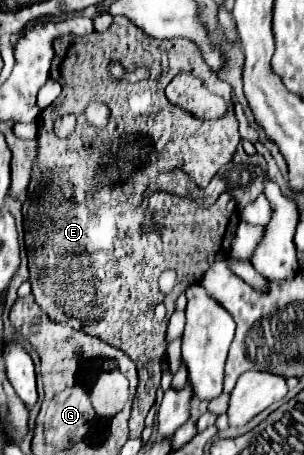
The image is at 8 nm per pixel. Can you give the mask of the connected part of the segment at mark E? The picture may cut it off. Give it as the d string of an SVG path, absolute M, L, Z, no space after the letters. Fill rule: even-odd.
M116 16L114 22L112 22L112 26L110 26L110 30L106 30L104 34L94 32L94 34L82 36L82 38L66 38L66 40L60 38L60 40L56 40L56 52L58 52L58 54L60 54L60 48L62 48L62 46L66 48L64 60L62 60L62 64L60 64L60 78L58 78L58 82L62 84L62 92L60 92L60 96L52 102L52 106L48 106L48 108L40 114L40 126L38 126L38 144L40 144L40 152L38 152L36 164L34 164L34 168L32 168L32 178L30 178L30 184L28 184L28 194L26 194L26 200L24 200L24 206L22 206L22 212L24 212L24 232L26 232L26 234L24 234L24 242L26 242L26 250L28 250L30 284L32 284L32 294L34 294L34 298L36 298L36 304L38 304L54 322L70 324L70 326L74 326L74 328L78 328L78 330L82 330L82 332L96 334L96 336L102 338L104 342L108 342L108 344L112 344L112 346L124 350L124 352L134 360L134 364L136 364L136 368L138 368L138 380L140 380L140 382L138 382L136 398L134 398L134 402L132 402L132 414L130 414L128 426L130 426L130 438L140 438L140 434L142 434L142 430L144 430L144 418L146 418L148 410L152 408L152 404L154 404L154 400L156 400L156 390L158 390L158 386L160 386L160 376L162 376L160 358L162 358L162 354L164 354L164 350L166 350L166 324L168 324L168 318L170 318L172 312L174 312L174 302L176 302L176 298L184 292L184 288L186 288L190 282L200 282L200 280L202 280L202 276L204 276L204 272L208 270L208 266L216 260L216 256L218 256L218 252L220 252L220 246L222 246L222 242L224 242L224 236L228 236L228 232L232 232L234 226L238 224L238 212L236 212L236 202L234 202L232 194L220 194L220 198L218 198L210 208L204 208L204 206L202 206L198 200L194 200L194 198L180 198L180 196L168 194L168 192L158 192L158 194L152 194L152 196L148 196L148 198L144 198L144 194L98 194L98 164L100 164L100 166L112 166L114 176L118 176L116 182L118 182L118 180L124 182L124 184L126 184L126 182L130 182L130 184L140 182L140 186L136 186L136 188L142 188L142 190L146 190L146 186L150 184L150 178L152 178L154 174L158 174L160 170L172 170L174 166L180 166L180 168L194 180L196 186L206 188L206 186L210 184L212 176L232 158L232 154L234 154L234 150L236 150L236 146L238 146L238 142L240 142L238 118L236 118L234 106L232 106L230 84L218 80L218 76L216 76L216 74L208 68L208 64L204 62L200 48L196 48L196 44L194 44L192 40L188 40L188 38L156 40L156 38L148 36L146 32L142 32L140 28L136 28L136 24L134 24L132 20L128 20L128 18L124 18L124 16ZM110 58L120 58L120 62L124 64L124 68L130 70L130 72L144 66L144 68L148 68L150 74L148 74L146 80L140 80L140 82L134 82L134 84L122 82L122 80L114 80L114 78L106 72L106 64L110 62ZM180 72L194 72L194 76L202 78L202 82L206 84L206 88L208 88L210 92L222 96L222 98L226 100L226 104L228 104L226 114L224 114L222 118L216 118L216 120L206 120L206 118L196 118L196 116L188 114L186 110L182 110L182 108L170 104L170 100L166 98L164 90L166 90L166 86L172 82L172 78L174 78L176 74L180 74ZM90 102L106 102L106 104L110 106L110 124L106 126L106 130L96 130L96 128L92 128L92 126L86 124L84 108L86 108ZM64 114L74 114L74 116L78 118L78 122L76 122L76 130L74 130L68 138L58 138L58 136L54 134L54 122L56 122L60 116L64 116ZM150 210L158 210L158 212L160 212L160 230L158 230L156 234L146 236L146 234L142 234L142 230L140 230L140 222L142 222L144 212L150 212ZM166 268L174 268L174 270L176 270L176 274L178 274L178 284L174 286L174 290L172 290L170 294L164 296L164 294L160 294L160 290L158 290L158 276L160 276ZM160 302L166 304L166 318L164 318L162 322L156 322L156 320L154 320L154 308L156 308L156 304L160 304Z

